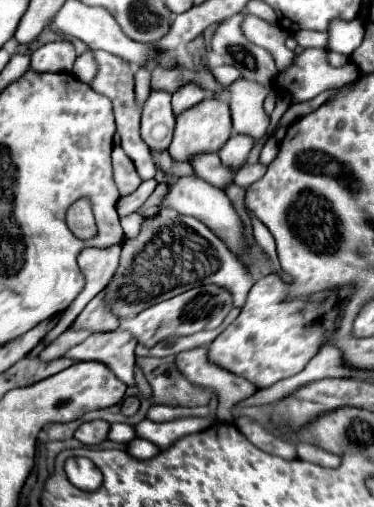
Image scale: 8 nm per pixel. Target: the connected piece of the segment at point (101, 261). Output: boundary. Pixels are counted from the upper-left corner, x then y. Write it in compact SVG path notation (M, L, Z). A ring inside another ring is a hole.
M111 245L111 247L103 247L103 249L89 247L89 249L83 249L79 253L77 261L79 261L81 273L85 277L85 287L75 297L75 301L63 311L63 315L59 317L59 323L51 331L51 335L47 339L43 339L43 343L39 343L35 347L35 351L29 353L29 357L37 357L37 353L45 345L49 345L55 337L59 337L75 321L75 317L83 311L83 307L105 287L105 283L109 283L109 279L113 277L113 271L117 269L119 253L121 253L121 245Z

